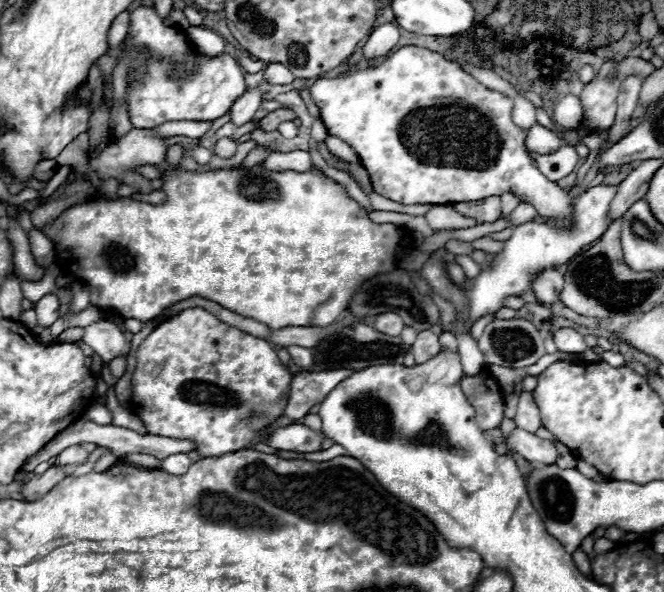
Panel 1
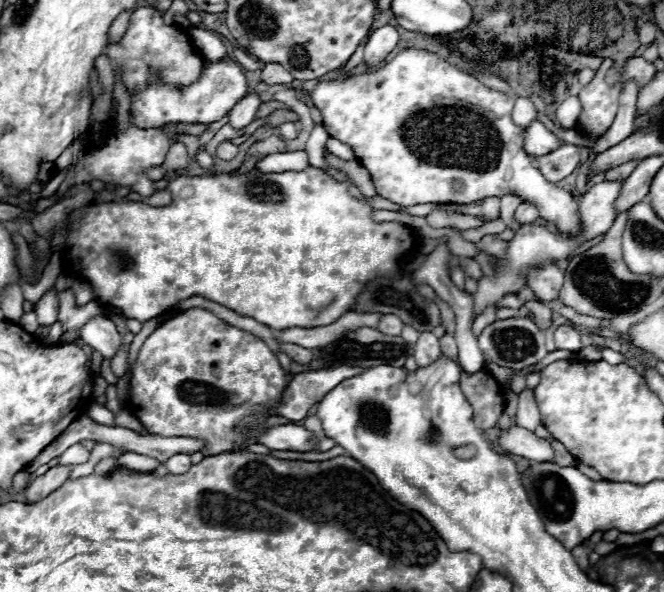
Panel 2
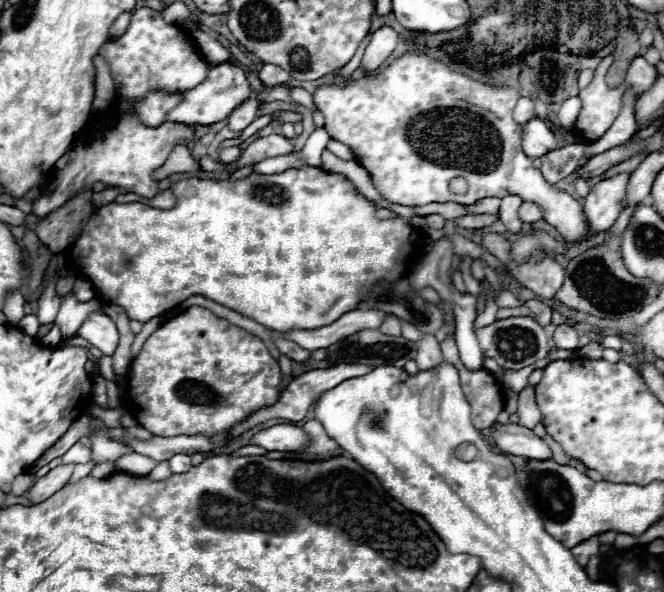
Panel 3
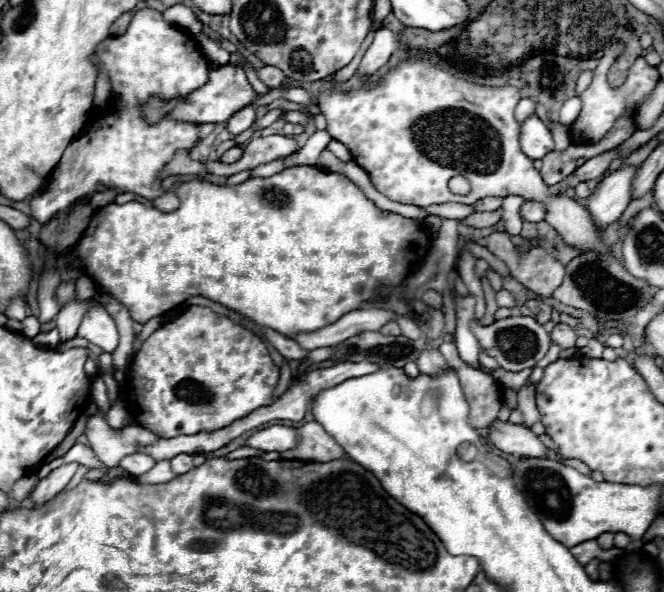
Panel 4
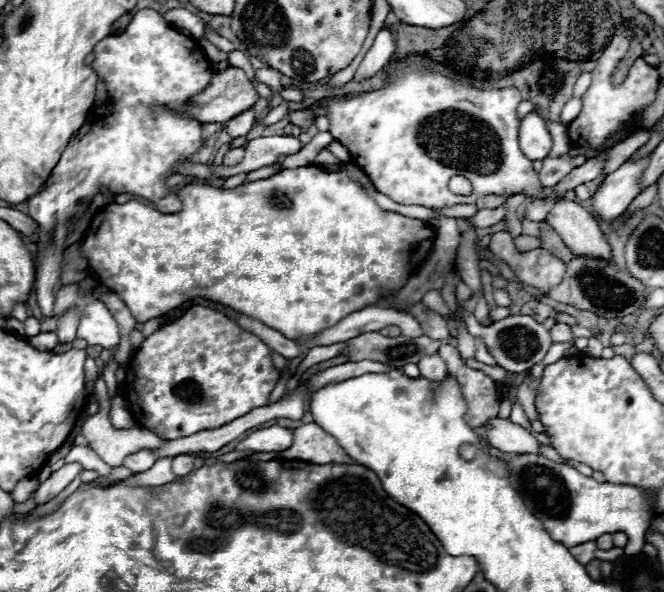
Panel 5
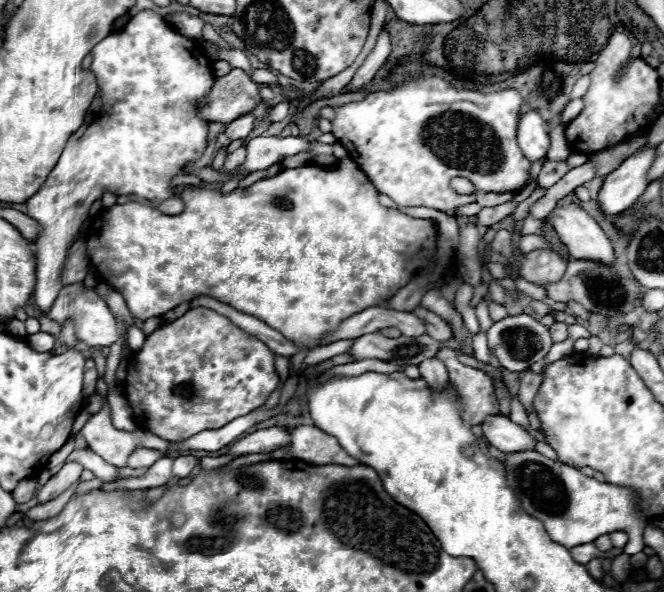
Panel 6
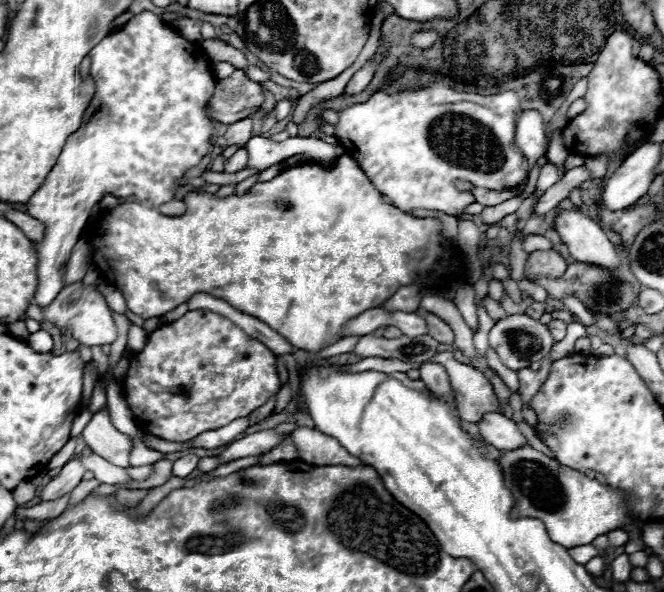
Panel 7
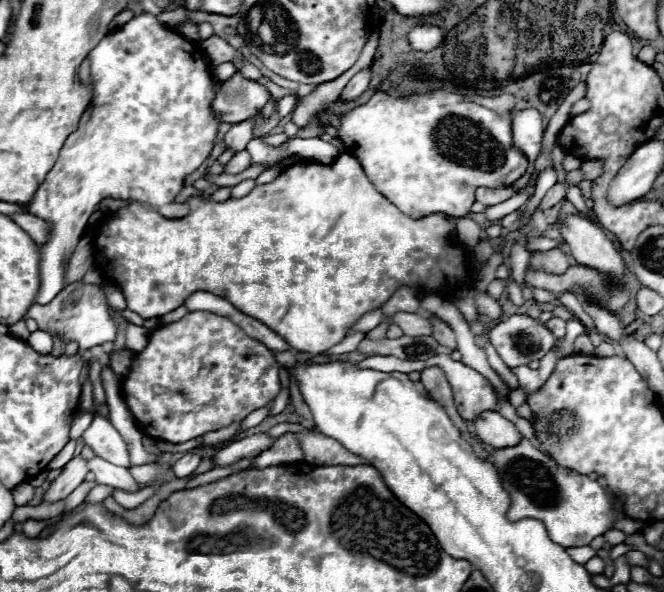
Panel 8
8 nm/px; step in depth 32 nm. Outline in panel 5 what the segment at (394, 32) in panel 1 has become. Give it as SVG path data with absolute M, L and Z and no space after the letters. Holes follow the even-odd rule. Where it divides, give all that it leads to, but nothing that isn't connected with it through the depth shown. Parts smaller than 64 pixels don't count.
M384 28L384 30L378 32L374 46L370 48L366 58L362 60L362 64L360 64L360 68L358 68L356 76L354 76L354 82L364 82L364 80L372 78L378 70L382 70L390 62L392 50L394 50L392 32Z

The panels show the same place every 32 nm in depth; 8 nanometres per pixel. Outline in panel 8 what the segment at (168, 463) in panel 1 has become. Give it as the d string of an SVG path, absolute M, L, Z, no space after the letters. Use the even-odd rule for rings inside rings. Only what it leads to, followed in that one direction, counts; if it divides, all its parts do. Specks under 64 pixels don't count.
M188 452L188 454L184 454L184 456L172 466L172 470L176 472L178 478L186 478L186 476L190 476L190 474L198 468L200 460L202 460L202 458L200 458L198 454L190 454L190 452Z

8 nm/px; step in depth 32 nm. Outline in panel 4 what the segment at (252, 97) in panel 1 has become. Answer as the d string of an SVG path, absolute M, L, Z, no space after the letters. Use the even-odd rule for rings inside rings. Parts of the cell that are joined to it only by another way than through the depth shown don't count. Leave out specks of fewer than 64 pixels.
M250 104L250 106L246 106L244 110L236 112L236 114L228 120L226 128L228 128L230 134L238 136L238 134L246 132L246 130L254 124L254 120L256 120L256 112L254 112L254 104Z

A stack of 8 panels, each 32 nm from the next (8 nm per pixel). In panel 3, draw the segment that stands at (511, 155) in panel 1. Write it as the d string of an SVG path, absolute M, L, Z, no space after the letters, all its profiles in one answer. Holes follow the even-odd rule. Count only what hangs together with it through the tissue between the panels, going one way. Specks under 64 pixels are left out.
M406 52L380 74L368 74L348 86L332 84L318 88L314 94L314 104L326 118L326 132L346 146L350 144L356 162L370 172L376 190L390 202L404 206L426 206L432 202L472 204L480 198L504 198L508 194L514 194L524 198L526 202L540 202L544 220L552 224L566 238L566 242L580 244L594 240L582 204L570 194L548 184L542 178L540 170L532 166L532 158L522 152L522 126L516 124L512 118L512 110L518 98L520 94L516 94L516 90L508 86L492 88L452 72L446 64L422 52ZM456 176L468 180L470 188L466 194L450 192L448 184Z

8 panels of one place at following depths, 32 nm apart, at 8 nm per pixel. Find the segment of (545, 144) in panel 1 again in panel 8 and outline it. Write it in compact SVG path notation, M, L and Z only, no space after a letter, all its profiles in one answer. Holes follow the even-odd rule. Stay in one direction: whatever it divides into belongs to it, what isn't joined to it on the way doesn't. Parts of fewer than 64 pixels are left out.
M536 108L512 112L512 144L522 150L530 162L534 162L542 150L544 124Z

